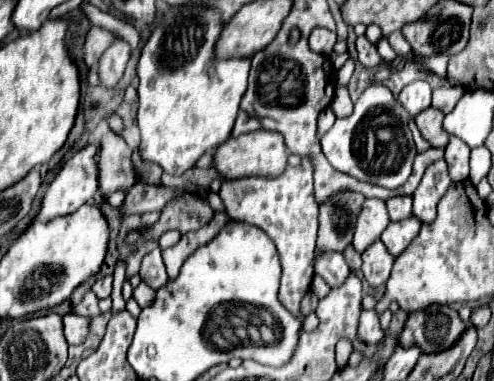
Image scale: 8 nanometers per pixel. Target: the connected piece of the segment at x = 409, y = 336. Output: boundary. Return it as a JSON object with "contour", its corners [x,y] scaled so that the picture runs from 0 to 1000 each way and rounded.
{"contour":[[[877,798],[872,808],[824,824],[808,892],[816,908],[844,903],[868,929],[921,903],[937,866],[941,850],[933,845],[925,814],[897,798]]]}

